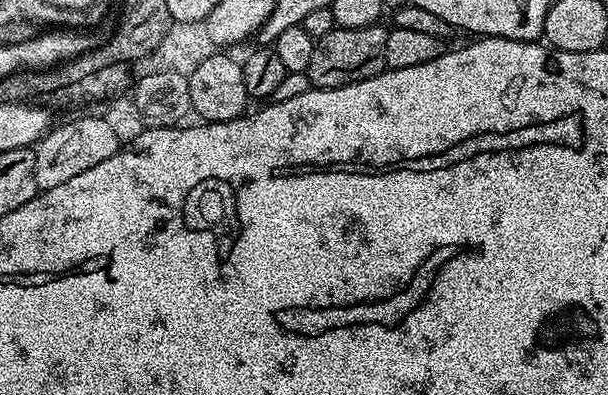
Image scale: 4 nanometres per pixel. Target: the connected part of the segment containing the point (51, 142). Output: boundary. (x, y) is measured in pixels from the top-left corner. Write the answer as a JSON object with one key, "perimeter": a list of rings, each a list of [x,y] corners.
{"perimeter":[[[79,116],[68,124],[52,127],[51,131],[34,145],[37,158],[37,186],[39,189],[61,186],[61,182],[69,182],[69,178],[77,178],[77,174],[97,166],[97,162],[105,162],[105,158],[113,158],[113,154],[121,151],[119,132],[107,120],[99,116]]]}

